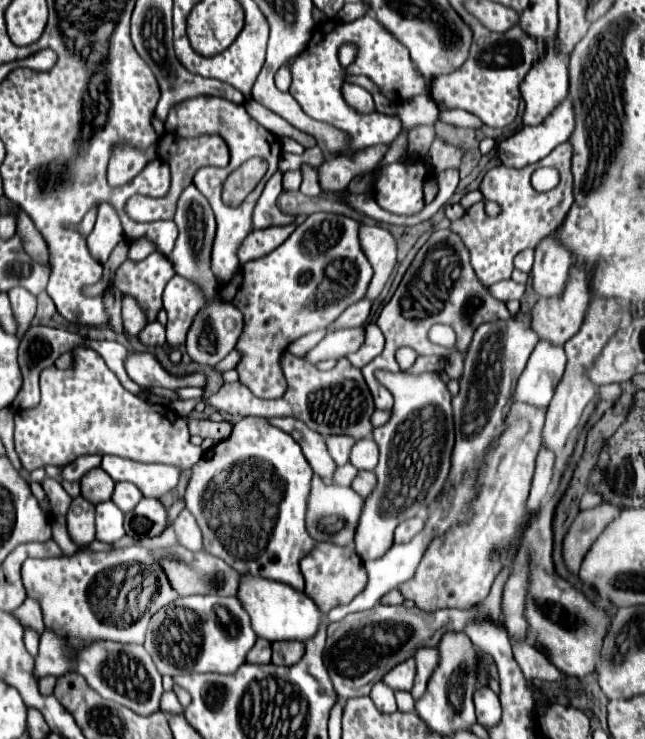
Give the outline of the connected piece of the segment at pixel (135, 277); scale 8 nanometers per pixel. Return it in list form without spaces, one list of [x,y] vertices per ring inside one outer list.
[[[154,252],[142,262],[122,262],[116,270],[114,284],[120,292],[132,294],[146,310],[148,322],[154,322],[158,310],[162,308],[162,290],[174,274],[170,260]]]

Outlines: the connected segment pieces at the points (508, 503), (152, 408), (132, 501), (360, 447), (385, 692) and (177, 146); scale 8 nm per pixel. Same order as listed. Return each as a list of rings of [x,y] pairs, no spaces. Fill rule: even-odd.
[[[518,404],[514,408],[514,424],[498,440],[496,448],[488,454],[486,468],[482,468],[482,488],[474,500],[474,520],[468,528],[454,528],[430,544],[424,554],[414,580],[402,584],[398,590],[416,602],[420,610],[432,612],[440,608],[466,608],[482,602],[492,588],[494,578],[502,570],[504,552],[514,538],[518,524],[524,516],[536,456],[540,450],[540,432],[544,412]]]
[[[74,348],[74,358],[76,362],[70,370],[58,370],[56,366],[46,368],[40,374],[40,404],[28,410],[18,410],[14,416],[14,446],[24,470],[32,472],[46,464],[62,468],[84,454],[112,454],[134,462],[172,464],[182,470],[192,468],[202,458],[204,450],[190,442],[186,420],[182,416],[176,416],[176,412],[170,406],[148,404],[146,400],[140,400],[138,396],[130,394],[114,376],[114,372],[106,366],[106,362],[98,356],[98,352],[94,352],[92,348]],[[118,418],[124,418],[124,424],[116,424]]]
[[[118,482],[112,494],[112,502],[122,510],[122,512],[132,512],[136,504],[142,500],[142,492],[130,484],[130,482]]]
[[[372,438],[358,440],[350,454],[350,464],[354,464],[358,470],[374,470],[378,464],[378,446]]]
[[[378,682],[374,684],[372,692],[370,692],[370,698],[374,700],[376,708],[380,712],[394,712],[396,710],[396,700],[394,700],[394,690],[390,690],[384,682]]]
[[[166,132],[160,140],[160,158],[170,166],[172,170],[172,186],[170,186],[170,192],[164,196],[164,198],[158,198],[156,200],[156,210],[162,210],[166,212],[168,218],[174,216],[174,210],[176,210],[176,200],[180,196],[180,192],[192,182],[192,176],[198,168],[204,168],[204,166],[218,166],[218,168],[224,168],[230,160],[228,156],[228,146],[226,142],[220,138],[220,136],[200,136],[200,138],[180,138],[178,134],[170,134]]]

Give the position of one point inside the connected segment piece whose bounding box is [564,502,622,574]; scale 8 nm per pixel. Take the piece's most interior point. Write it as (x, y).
(589, 524)

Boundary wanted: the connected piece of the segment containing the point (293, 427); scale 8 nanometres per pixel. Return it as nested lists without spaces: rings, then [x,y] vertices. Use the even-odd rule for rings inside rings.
[[[272,418],[270,424],[278,426],[284,432],[288,432],[300,444],[308,464],[312,466],[312,470],[320,478],[326,478],[326,480],[334,478],[336,464],[330,458],[330,454],[326,450],[326,444],[324,444],[324,438],[318,432],[310,430],[306,424],[302,424],[300,420],[294,420],[294,418],[276,418],[276,420]]]

